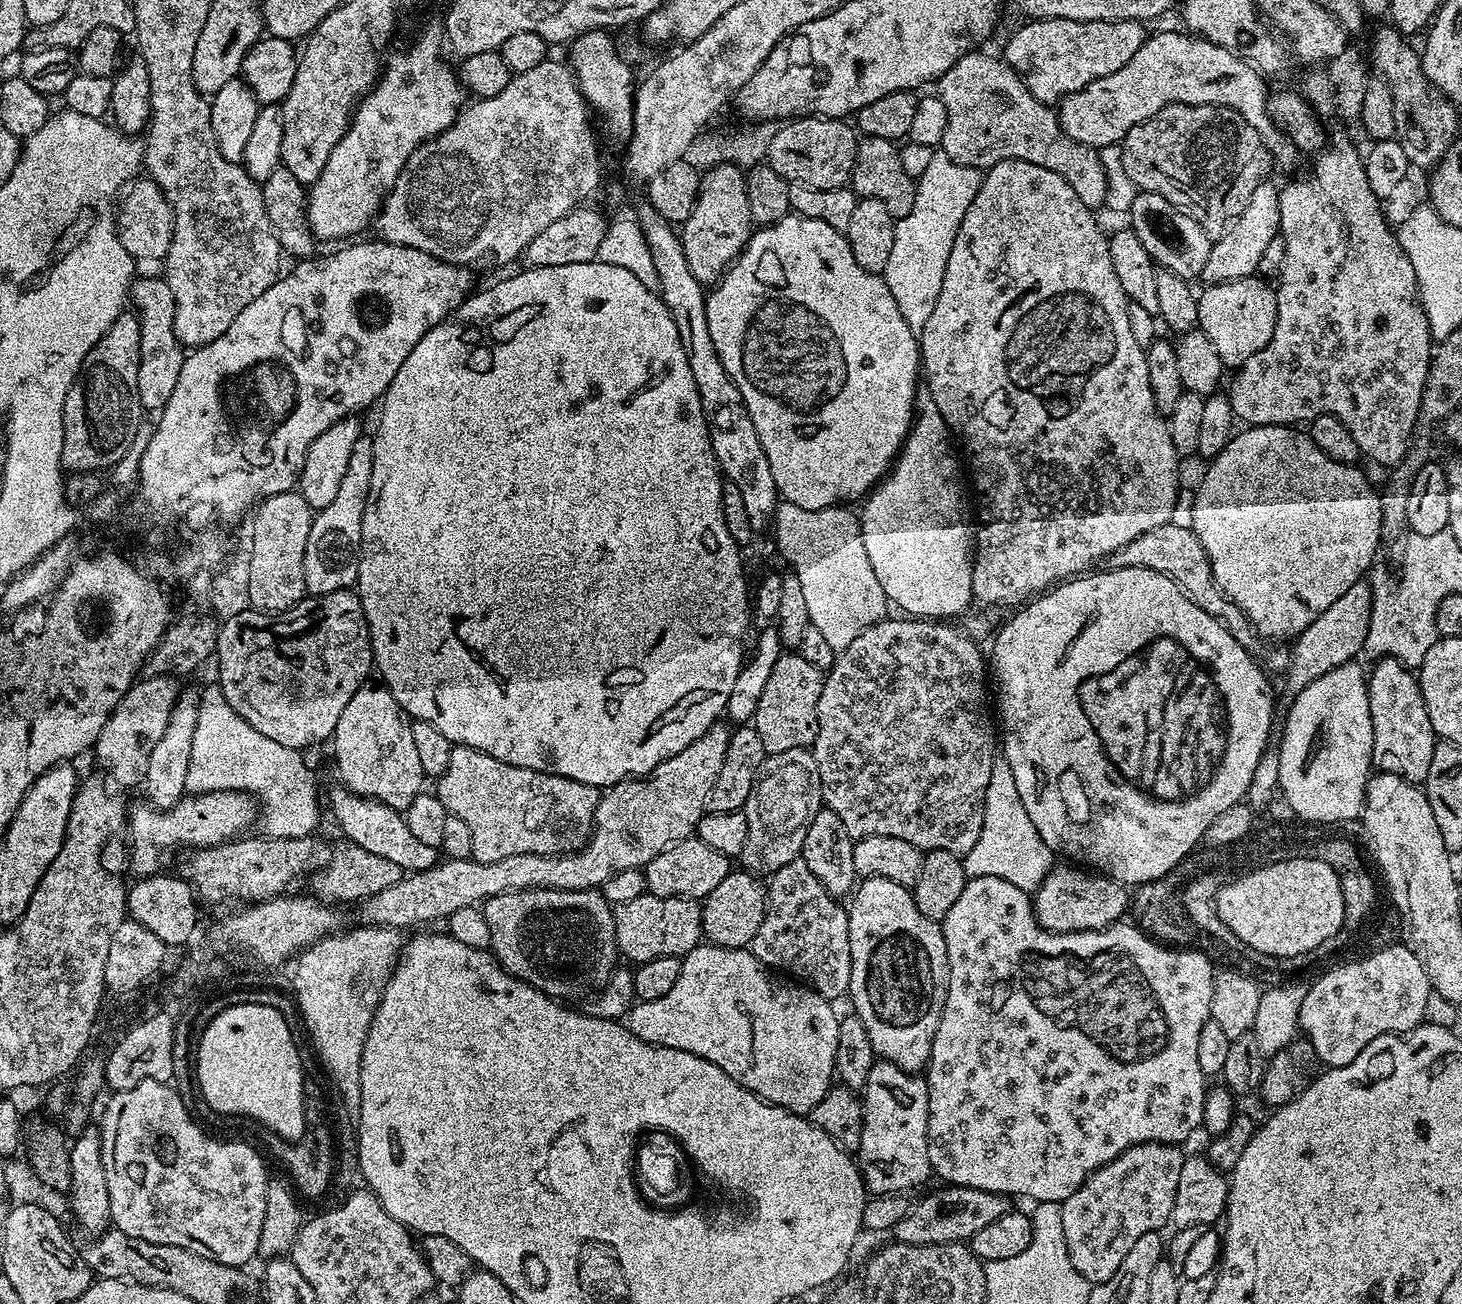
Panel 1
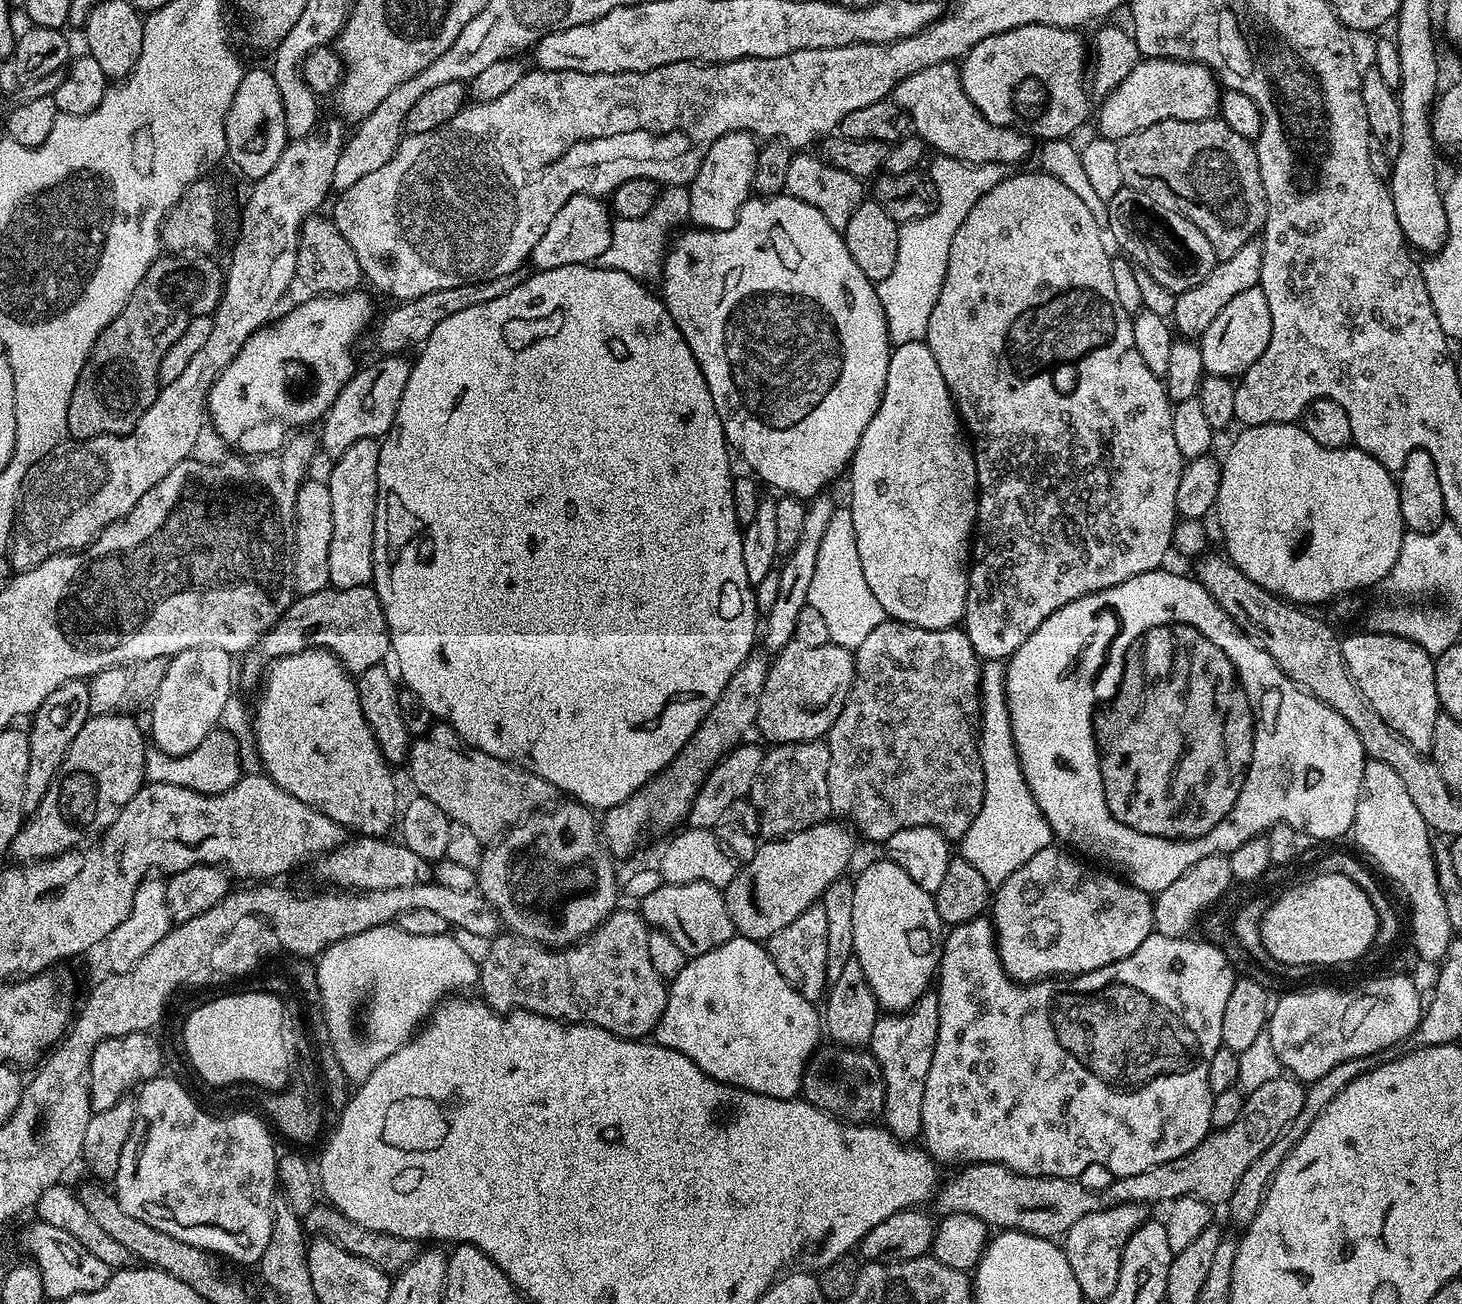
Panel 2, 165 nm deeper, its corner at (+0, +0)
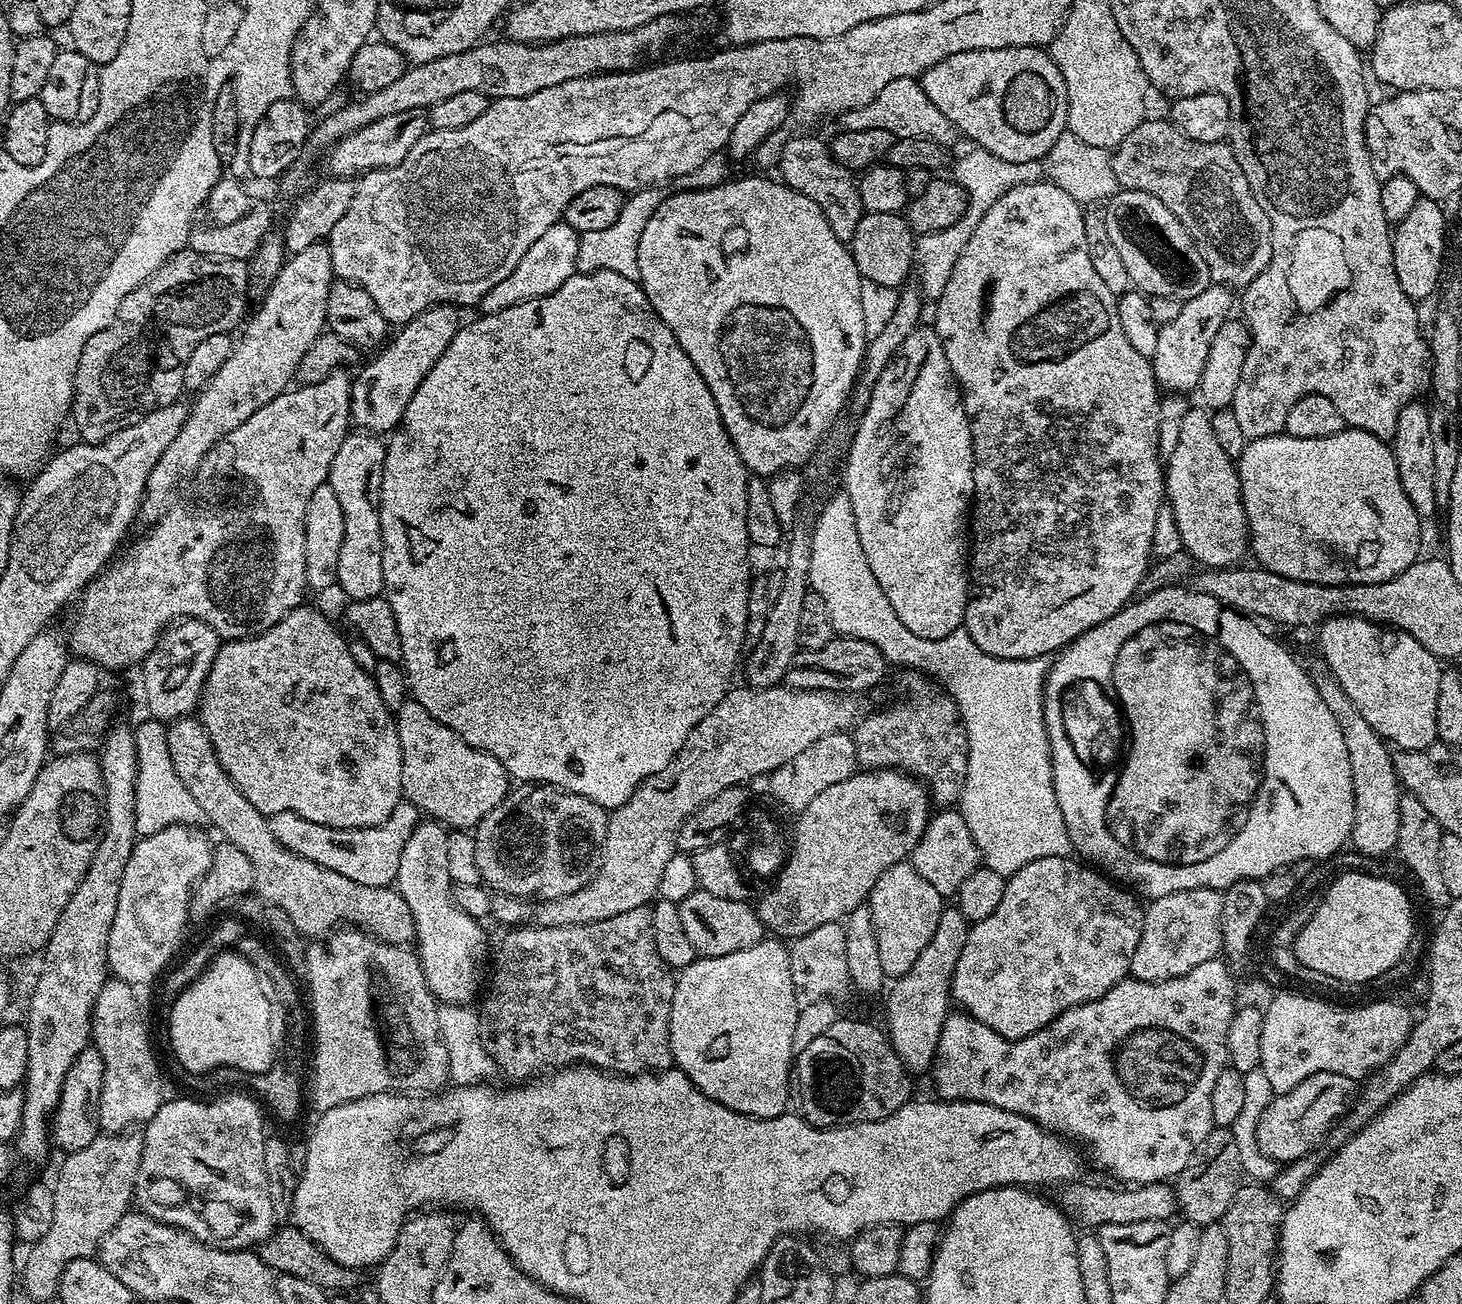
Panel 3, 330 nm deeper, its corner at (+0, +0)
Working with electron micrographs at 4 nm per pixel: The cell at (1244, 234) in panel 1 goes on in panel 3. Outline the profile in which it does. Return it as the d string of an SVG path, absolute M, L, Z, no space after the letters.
M1209 283L1202 294L1194 294L1194 298L1184 301L1182 310L1172 321L1160 325L1158 347L1150 359L1156 383L1161 389L1172 394L1188 394L1191 388L1192 391L1199 389L1206 354L1210 354L1210 342L1214 342L1214 334L1218 334L1218 330L1222 330L1224 323L1233 315L1232 296L1233 289Z

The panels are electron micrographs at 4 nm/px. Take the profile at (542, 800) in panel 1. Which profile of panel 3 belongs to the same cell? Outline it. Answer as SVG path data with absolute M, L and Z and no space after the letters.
M408 699L394 715L398 742L402 746L403 799L419 808L425 817L443 822L452 830L472 830L482 822L482 818L486 818L486 814L490 814L490 810L494 810L494 806L507 798L510 777L494 754L486 754L467 744L457 732L450 730L450 726L431 716L417 700Z

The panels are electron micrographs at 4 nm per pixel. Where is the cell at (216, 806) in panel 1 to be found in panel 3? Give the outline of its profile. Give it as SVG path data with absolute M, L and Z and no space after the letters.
M402 802L386 822L373 828L331 828L318 822L310 822L310 818L302 818L293 812L279 812L271 817L270 823L274 838L278 838L278 842L282 842L286 850L302 858L310 858L310 862L318 862L318 866L335 870L345 878L351 878L353 882L362 882L362 886L386 888L396 884L402 850L421 820L419 808Z

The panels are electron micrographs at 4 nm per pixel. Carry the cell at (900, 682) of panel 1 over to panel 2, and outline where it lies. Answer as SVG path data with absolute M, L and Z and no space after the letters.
M886 618L870 632L862 646L854 649L856 657L856 673L854 686L846 698L846 706L842 706L842 714L828 731L826 743L830 750L828 763L828 793L830 806L835 815L843 818L861 837L883 842L890 834L898 834L898 830L910 830L916 826L937 828L949 841L959 842L966 830L978 818L978 810L982 810L984 797L984 775L982 774L982 758L980 757L980 677L982 660L976 655L974 646L970 646L970 638L963 627L954 628L919 628L913 624L903 624L900 620Z

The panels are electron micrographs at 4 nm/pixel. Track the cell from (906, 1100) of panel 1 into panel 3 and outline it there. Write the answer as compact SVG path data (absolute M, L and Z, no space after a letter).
M955 906L945 907L938 918L938 930L934 930L934 938L926 942L914 966L910 966L906 974L895 977L887 989L888 1005L884 1008L888 1015L886 1035L909 1073L927 1073L933 1067L938 1038L950 1015L948 1004L952 994L954 966L958 966L958 954L962 954L962 946L966 946L969 927L970 921Z

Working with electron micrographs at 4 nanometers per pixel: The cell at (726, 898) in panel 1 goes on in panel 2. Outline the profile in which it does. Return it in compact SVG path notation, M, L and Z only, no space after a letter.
M832 823L815 824L779 840L764 840L754 858L737 871L723 894L739 935L767 942L778 930L786 930L798 914L823 901L824 891L847 873L857 837L843 823Z

